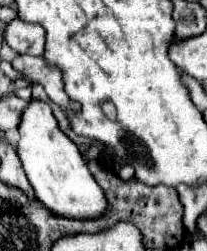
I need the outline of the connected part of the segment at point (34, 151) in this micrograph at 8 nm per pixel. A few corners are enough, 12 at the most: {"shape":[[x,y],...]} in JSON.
{"shape":[[30,101],[18,157],[36,199],[98,219],[106,195],[52,109]]}

